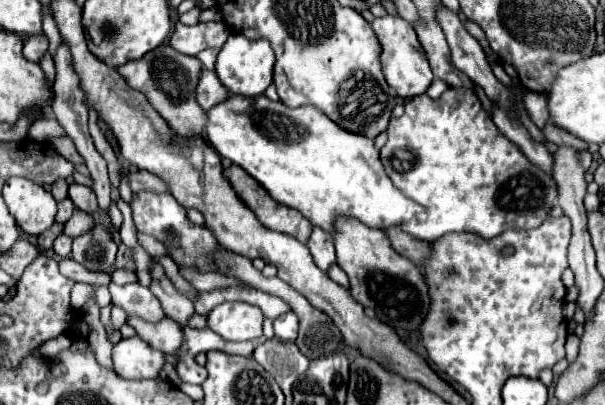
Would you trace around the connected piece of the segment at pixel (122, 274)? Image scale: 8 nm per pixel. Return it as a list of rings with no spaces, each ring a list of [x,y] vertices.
[[[119,268],[113,272],[113,282],[115,284],[129,284],[129,282],[135,282],[137,280],[137,274],[133,270],[127,270],[127,268]]]

